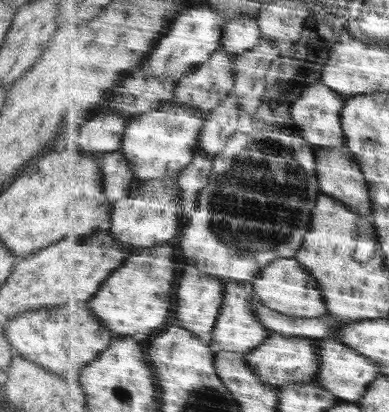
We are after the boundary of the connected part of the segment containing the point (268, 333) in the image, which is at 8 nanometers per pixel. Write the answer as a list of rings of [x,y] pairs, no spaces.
[[[254,281],[228,282],[226,298],[228,300],[224,301],[223,313],[220,314],[218,325],[213,332],[213,341],[210,343],[211,346],[216,346],[214,351],[229,350],[248,354],[271,340],[274,330],[264,326],[263,320],[256,315],[253,302],[258,299],[258,294],[255,292]]]

